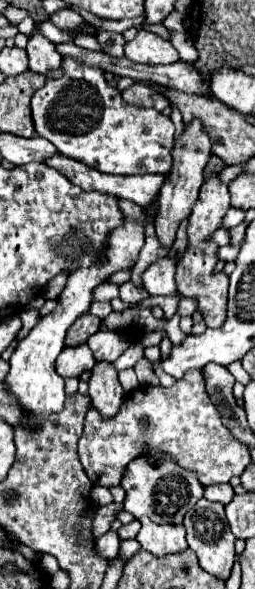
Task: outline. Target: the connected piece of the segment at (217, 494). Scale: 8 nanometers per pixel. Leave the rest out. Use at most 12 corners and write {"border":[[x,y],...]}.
{"border":[[216,484],[204,490],[204,498],[226,504],[232,496],[230,484]]}

